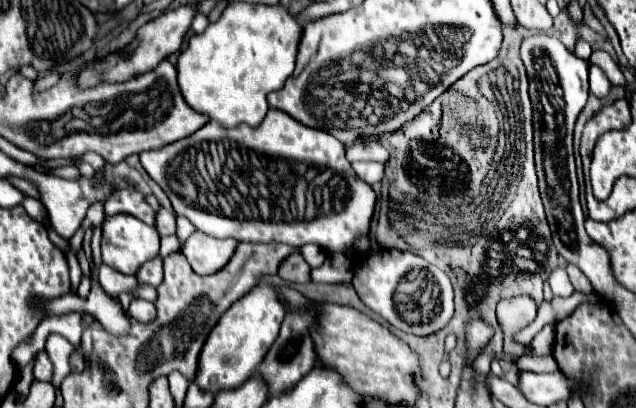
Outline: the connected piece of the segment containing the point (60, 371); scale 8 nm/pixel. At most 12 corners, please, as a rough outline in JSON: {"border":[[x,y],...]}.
{"border":[[49,334],[45,348],[55,374],[53,386],[71,372],[67,358],[73,352],[61,334]]}

